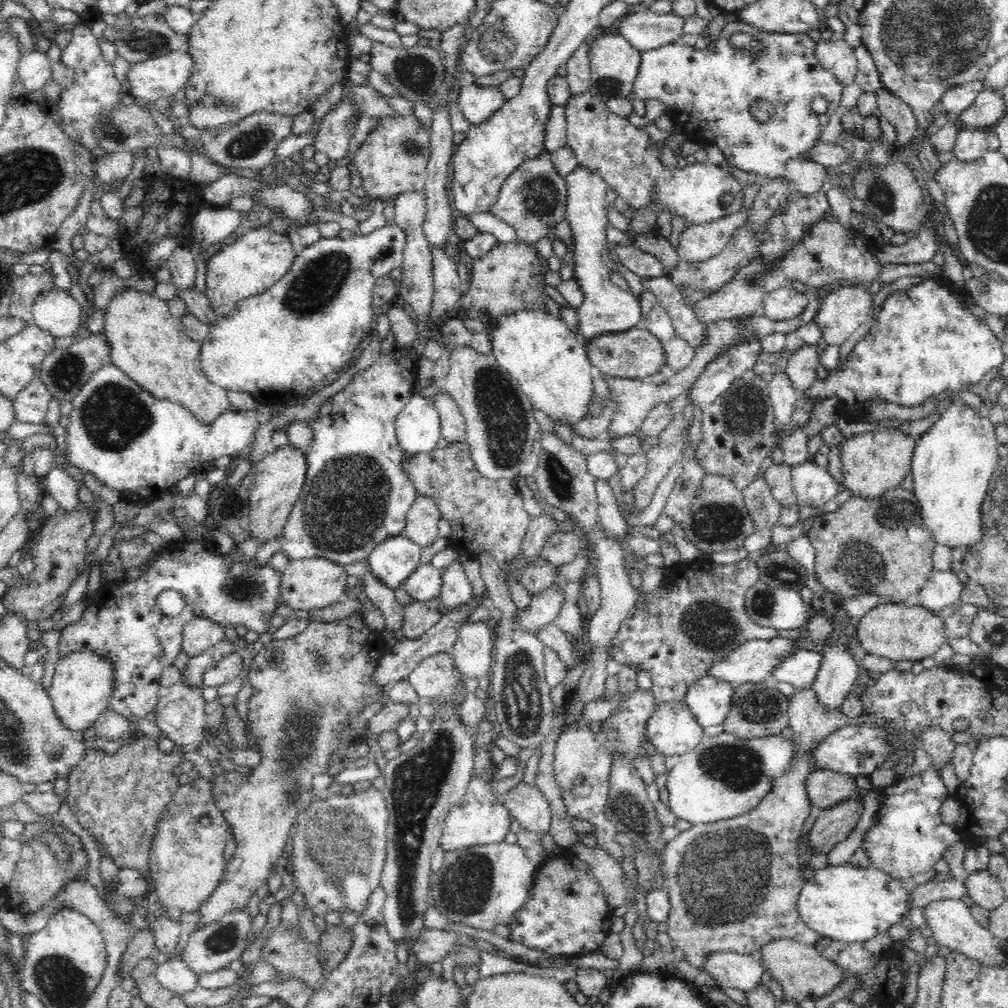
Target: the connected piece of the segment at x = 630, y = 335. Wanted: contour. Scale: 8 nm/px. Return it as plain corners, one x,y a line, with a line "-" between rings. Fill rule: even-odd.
642,327
632,328
622,334
612,333
590,340
588,345
592,363
601,373
626,379
644,380
648,376
660,373
662,366
667,366
664,342
649,330

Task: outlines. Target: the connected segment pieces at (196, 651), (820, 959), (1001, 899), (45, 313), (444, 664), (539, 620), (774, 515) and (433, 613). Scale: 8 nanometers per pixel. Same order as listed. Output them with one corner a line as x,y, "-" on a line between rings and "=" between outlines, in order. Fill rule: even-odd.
196,618
183,626
182,649
190,656
202,654
225,638
223,626
213,620
=
778,940
770,942
760,950
760,955
764,961
764,968
767,967
774,977
783,987
785,999
796,999
797,1001
811,998
818,1000
830,992
834,992
838,986
846,982
846,978
851,975
851,970
845,968
842,963
838,963
832,957
826,957
824,953
816,948
797,940
=
988,868
972,872
965,883
968,896
988,911
998,909
1007,900
1002,883
=
54,290
38,298
32,308
32,321
56,340
70,338
82,326
82,308
82,304
70,293
=
451,651
430,656
407,679
416,692
432,705
452,706
460,710
468,700
466,679
457,669
=
562,577
544,592
532,596
530,612
520,612
522,625
535,634
537,626
556,620
556,616
562,612
564,604
568,602
568,594
564,590
568,584
570,580
=
764,469
743,491
743,500
753,524
752,532
745,538
746,549
750,552
762,548
771,549
774,528
781,515
782,506
772,495
=
414,601
406,606
406,624
404,630
407,639
420,641
420,638
427,636
443,617
441,609
433,610
426,605
424,601

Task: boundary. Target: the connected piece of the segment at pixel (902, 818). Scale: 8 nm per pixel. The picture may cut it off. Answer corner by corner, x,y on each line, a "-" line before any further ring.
888,766
880,768
869,775
874,789
882,789
880,796
878,817
866,830
862,838
862,847
870,867
888,872
898,879
910,880
916,874
930,871
936,863
942,860
943,855
950,846
960,841
955,827
944,822
941,813
941,806
944,800
948,798
947,790
940,773
935,770
928,770
916,778
901,780
894,783
894,769

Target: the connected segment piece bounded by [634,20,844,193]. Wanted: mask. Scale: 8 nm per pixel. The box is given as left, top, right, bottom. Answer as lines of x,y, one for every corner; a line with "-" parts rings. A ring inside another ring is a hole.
737,20
724,29
716,42
710,43
704,49
696,50
679,40
658,50
642,52
644,62
634,86
634,93
642,100
662,100
667,114
674,119
676,130
681,131
688,139
712,140
723,151
728,164
765,178
784,177
794,182
794,190
797,192
813,193
820,190
825,183
826,167
812,164
808,158
804,160
804,156
809,154
809,146
818,141
822,128
828,124
828,118
834,116
844,87
836,75
824,68
815,57
815,43
807,34
759,32
-
736,34
749,36
755,45
736,45
732,41
-
818,96
826,100
826,110
822,114
814,110
814,100
-
758,100
767,100
776,106
776,116
770,122
758,122
749,113
750,104

